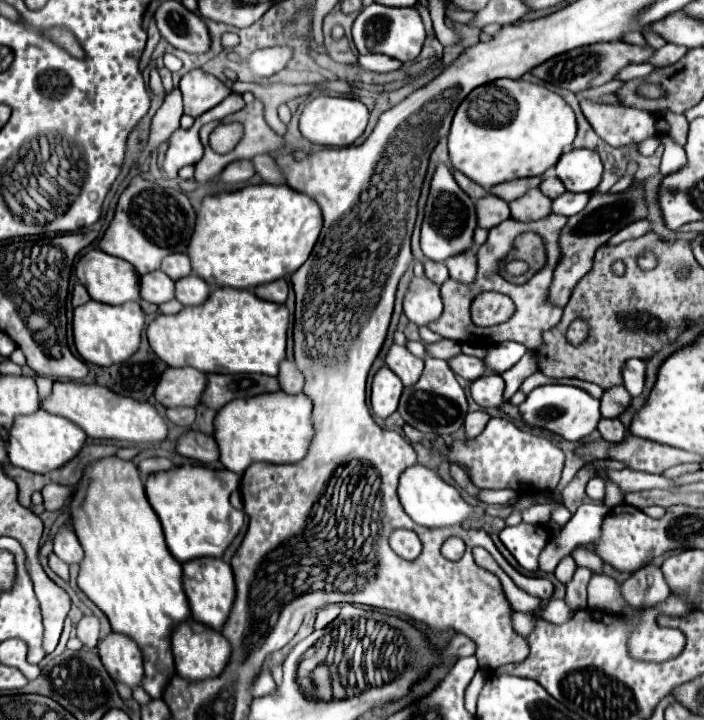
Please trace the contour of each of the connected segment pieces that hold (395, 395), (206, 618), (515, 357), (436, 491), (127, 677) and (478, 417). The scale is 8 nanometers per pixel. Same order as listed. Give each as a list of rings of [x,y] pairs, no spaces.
[[[382,366],[372,378],[372,394],[370,394],[372,412],[380,418],[388,418],[398,408],[400,394],[402,394],[400,378],[388,366]]]
[[[200,558],[200,562],[184,562],[182,574],[184,574],[182,586],[184,586],[184,594],[188,594],[188,606],[192,610],[192,618],[214,630],[220,630],[230,614],[236,596],[230,564],[226,564],[222,558]]]
[[[498,342],[486,350],[482,362],[488,374],[502,374],[508,368],[512,368],[526,352],[528,348],[520,342]]]
[[[414,464],[402,472],[400,484],[398,484],[398,498],[404,506],[404,510],[408,512],[408,516],[416,524],[428,526],[428,528],[462,524],[466,518],[474,516],[474,508],[462,500],[458,490],[454,486],[446,484],[434,470],[422,466],[422,464]]]
[[[110,632],[98,642],[98,654],[104,668],[114,680],[128,684],[130,688],[142,682],[142,652],[128,636]]]
[[[478,410],[478,412],[470,412],[470,414],[466,416],[466,422],[464,422],[466,438],[474,438],[474,436],[478,436],[478,434],[484,430],[484,426],[488,424],[488,420],[490,420],[490,416],[488,416],[486,412],[482,412],[482,410]]]

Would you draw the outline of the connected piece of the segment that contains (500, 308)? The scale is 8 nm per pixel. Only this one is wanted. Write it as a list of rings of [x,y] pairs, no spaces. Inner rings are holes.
[[[484,292],[474,298],[472,302],[472,322],[476,326],[496,326],[508,322],[516,306],[510,302],[508,296],[498,292]]]

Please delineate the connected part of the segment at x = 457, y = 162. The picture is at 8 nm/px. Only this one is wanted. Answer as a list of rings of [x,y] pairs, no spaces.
[[[494,80],[474,88],[458,106],[448,150],[452,166],[488,190],[508,180],[542,176],[572,148],[574,138],[576,116],[556,92],[524,80]]]

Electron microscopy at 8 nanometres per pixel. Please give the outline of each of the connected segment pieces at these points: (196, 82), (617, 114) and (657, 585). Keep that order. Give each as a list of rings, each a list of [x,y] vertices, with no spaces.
[[[190,70],[180,80],[180,90],[184,96],[184,114],[198,118],[216,104],[220,104],[230,90],[212,74],[204,70]]]
[[[582,98],[580,108],[594,132],[612,147],[638,144],[656,134],[656,116],[622,106],[608,106]]]
[[[648,564],[636,570],[626,582],[622,582],[622,596],[632,608],[646,608],[664,602],[670,596],[670,590],[660,566]]]

